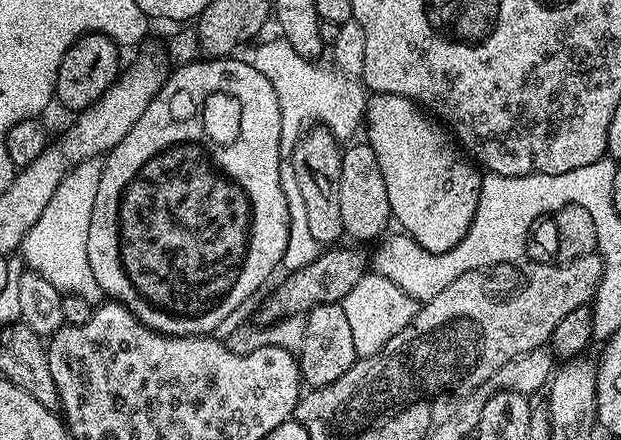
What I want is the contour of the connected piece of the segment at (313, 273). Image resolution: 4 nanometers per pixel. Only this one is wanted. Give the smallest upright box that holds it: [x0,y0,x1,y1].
[260,245,370,323]

